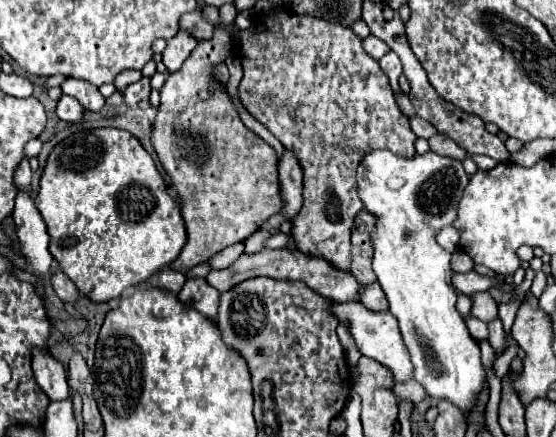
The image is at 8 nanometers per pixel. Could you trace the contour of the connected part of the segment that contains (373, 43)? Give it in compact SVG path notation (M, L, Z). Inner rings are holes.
M367 36L367 38L363 40L363 48L365 48L365 52L367 52L371 58L375 58L375 60L381 60L381 58L391 50L383 40L379 40L379 38L375 38L375 36Z

